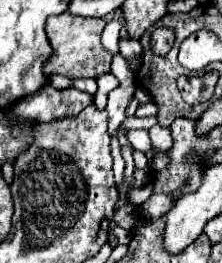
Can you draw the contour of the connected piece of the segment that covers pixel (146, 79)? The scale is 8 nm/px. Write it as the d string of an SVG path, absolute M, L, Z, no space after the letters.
M180 21L180 23L170 23L170 29L176 31L176 41L174 41L174 47L168 51L168 55L156 55L156 53L152 53L152 49L150 49L150 39L146 39L146 47L142 47L142 49L144 49L142 65L140 65L140 71L138 71L138 77L136 77L136 83L152 93L154 103L156 103L156 99L158 99L158 103L156 103L158 109L160 109L160 113L158 113L158 123L160 123L162 127L170 127L176 117L198 119L198 117L204 113L204 109L206 109L206 107L188 107L188 103L184 103L184 99L182 99L182 95L180 95L180 91L178 91L176 81L178 81L180 75L184 75L184 69L180 69L180 63L178 63L176 55L178 55L180 41L184 39L184 21Z

